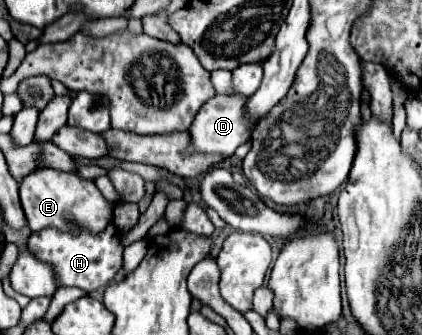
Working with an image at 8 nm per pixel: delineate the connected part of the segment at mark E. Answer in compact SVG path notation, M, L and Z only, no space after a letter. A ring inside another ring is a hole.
M40 168L28 174L20 182L20 200L26 214L26 222L32 232L38 232L44 228L64 230L64 224L80 224L86 230L92 230L92 234L100 234L112 222L112 206L100 194L96 184L72 172Z

